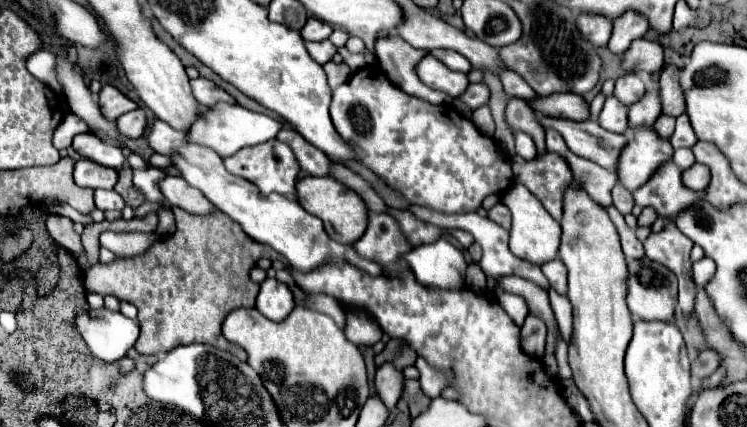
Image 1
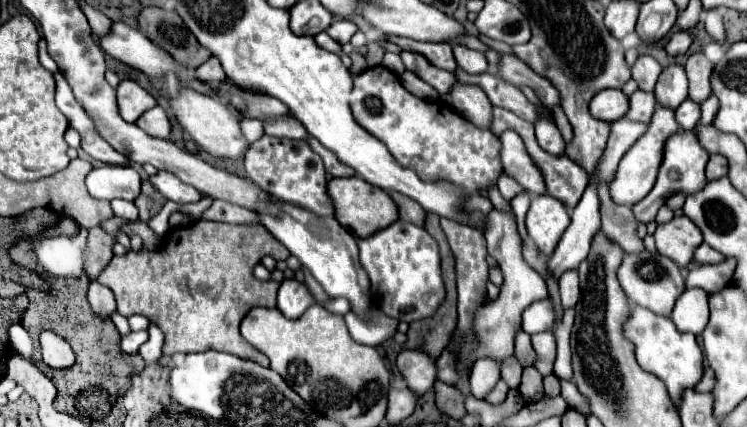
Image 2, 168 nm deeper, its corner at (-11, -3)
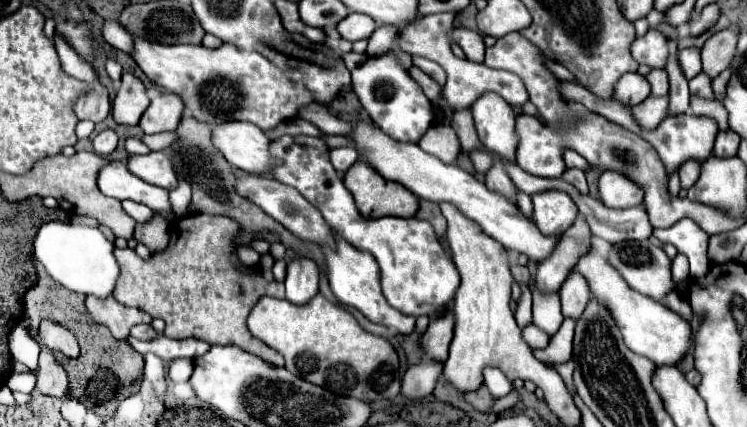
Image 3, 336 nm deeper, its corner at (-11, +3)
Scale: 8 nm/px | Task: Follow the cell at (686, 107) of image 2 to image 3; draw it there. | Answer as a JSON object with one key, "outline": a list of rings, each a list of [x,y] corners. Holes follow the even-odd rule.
{"outline":[[[699,73],[697,77],[693,77],[689,81],[689,89],[691,89],[691,95],[697,95],[697,97],[707,97],[707,99],[713,97],[711,79],[705,73]]]}

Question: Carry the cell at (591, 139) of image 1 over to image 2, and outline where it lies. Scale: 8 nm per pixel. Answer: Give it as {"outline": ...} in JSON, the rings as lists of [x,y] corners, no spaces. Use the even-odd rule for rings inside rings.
{"outline":[[[459,67],[455,69],[455,77],[459,79],[459,83],[469,83],[469,85],[477,85],[481,87],[487,97],[491,99],[493,105],[497,107],[507,107],[509,111],[517,113],[519,117],[527,119],[527,121],[535,121],[537,119],[537,107],[533,103],[527,101],[527,97],[521,93],[519,87],[515,87],[513,83],[503,81],[499,75],[495,73],[479,73],[479,75],[469,75],[465,71],[461,71]]]}

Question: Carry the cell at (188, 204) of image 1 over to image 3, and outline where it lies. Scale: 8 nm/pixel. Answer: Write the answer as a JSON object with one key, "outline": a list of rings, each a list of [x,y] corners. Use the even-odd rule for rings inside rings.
{"outline":[[[149,153],[149,155],[131,155],[127,169],[141,177],[143,181],[163,187],[163,189],[175,189],[177,177],[173,171],[171,161],[163,153]]]}

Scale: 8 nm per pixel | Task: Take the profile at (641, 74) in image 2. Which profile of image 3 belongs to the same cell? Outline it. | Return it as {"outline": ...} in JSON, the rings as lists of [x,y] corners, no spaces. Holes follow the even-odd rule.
{"outline":[[[649,29],[643,37],[631,43],[631,55],[639,65],[647,65],[651,69],[663,69],[669,57],[667,39],[657,29]]]}

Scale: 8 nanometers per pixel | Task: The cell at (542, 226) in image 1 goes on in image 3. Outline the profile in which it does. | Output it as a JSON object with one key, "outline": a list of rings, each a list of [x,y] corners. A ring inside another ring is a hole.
{"outline":[[[563,191],[537,193],[533,197],[533,207],[533,221],[547,237],[557,237],[565,233],[577,217],[577,205]]]}

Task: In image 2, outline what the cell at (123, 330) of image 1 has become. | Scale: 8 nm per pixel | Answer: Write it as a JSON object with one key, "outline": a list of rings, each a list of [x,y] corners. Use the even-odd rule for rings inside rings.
{"outline":[[[133,331],[129,333],[127,337],[121,339],[121,349],[125,353],[137,353],[137,349],[149,339],[149,333],[147,331]]]}

